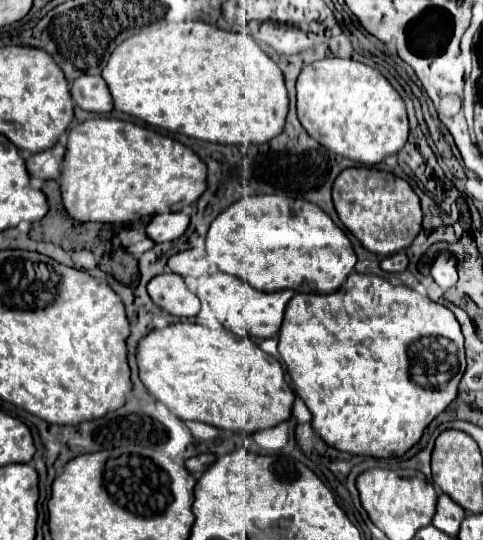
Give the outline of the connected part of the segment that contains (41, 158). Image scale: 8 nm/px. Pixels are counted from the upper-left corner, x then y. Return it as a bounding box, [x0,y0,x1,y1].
[27,145,65,179]

